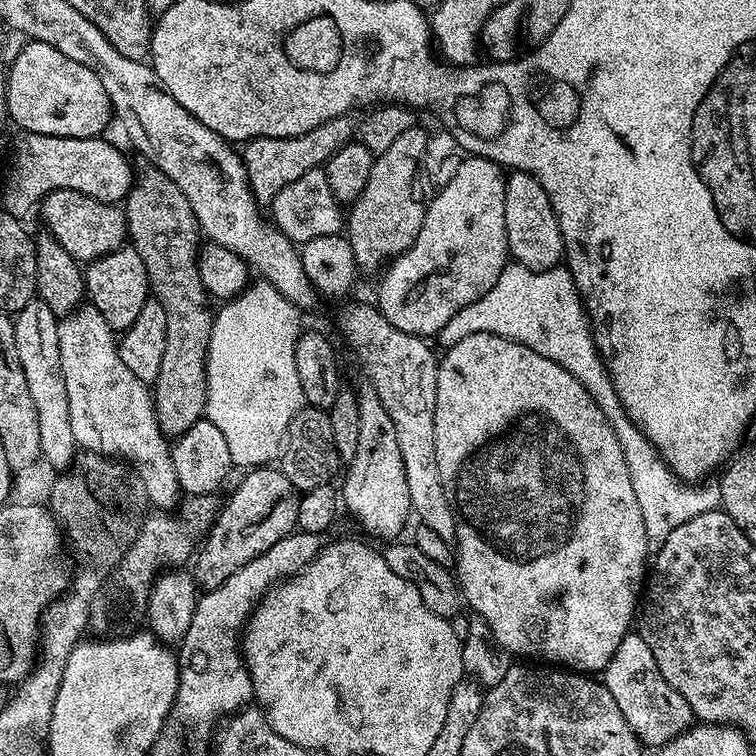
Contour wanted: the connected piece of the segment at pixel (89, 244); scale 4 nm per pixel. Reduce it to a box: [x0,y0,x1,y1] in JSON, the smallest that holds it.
[39,188,128,262]

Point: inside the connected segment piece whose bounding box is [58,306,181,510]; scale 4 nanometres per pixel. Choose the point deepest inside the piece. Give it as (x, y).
(111, 412)

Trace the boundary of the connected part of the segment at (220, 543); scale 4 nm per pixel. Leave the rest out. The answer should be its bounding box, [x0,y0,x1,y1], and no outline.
[194,466,300,590]

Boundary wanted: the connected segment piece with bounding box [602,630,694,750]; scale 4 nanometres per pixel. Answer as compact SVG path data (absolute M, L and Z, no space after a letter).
M632 630L622 638L618 650L614 650L614 658L610 658L604 667L602 682L610 694L614 694L614 702L618 702L618 710L622 710L622 718L634 730L641 745L655 750L669 744L674 738L693 727L694 717L686 700L658 670L658 662L654 662L654 654L650 654L650 646L642 642L639 632Z

